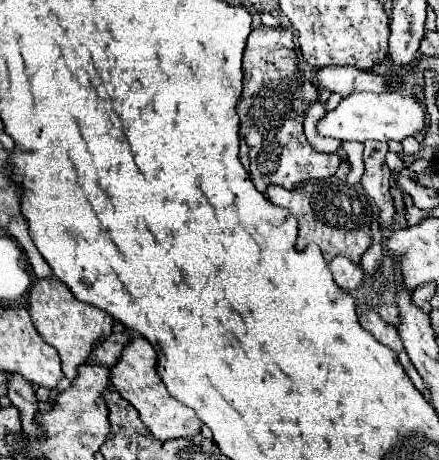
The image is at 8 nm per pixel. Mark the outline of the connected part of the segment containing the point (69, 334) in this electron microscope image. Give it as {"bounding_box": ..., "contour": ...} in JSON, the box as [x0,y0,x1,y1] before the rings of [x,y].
{"bounding_box":[27,278,113,380],"contour":[[[57,278],[37,280],[29,290],[27,304],[29,304],[29,314],[37,332],[47,344],[51,344],[59,352],[63,376],[69,380],[75,380],[77,366],[89,358],[91,350],[97,346],[99,340],[107,340],[111,336],[113,318],[107,312],[99,310],[97,306],[83,304],[77,298],[73,298],[69,288]]]}

